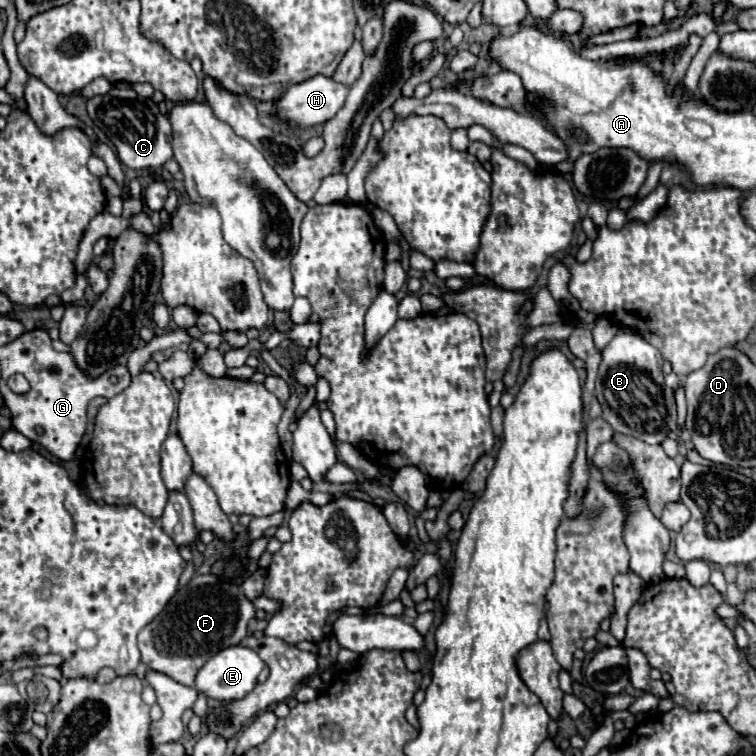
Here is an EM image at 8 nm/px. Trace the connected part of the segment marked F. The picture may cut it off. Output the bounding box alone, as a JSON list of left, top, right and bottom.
[138,575,254,687]

